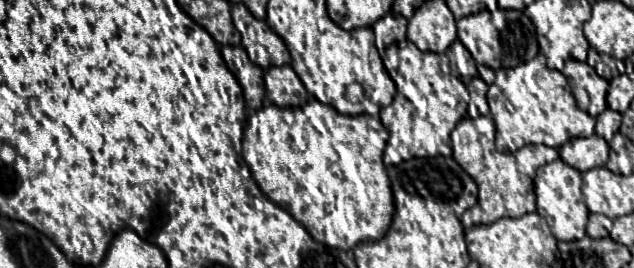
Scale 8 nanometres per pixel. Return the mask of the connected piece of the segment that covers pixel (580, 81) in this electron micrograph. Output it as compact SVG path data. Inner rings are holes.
M570 59L562 71L566 77L580 109L598 117L606 105L608 81L602 79L588 63Z

